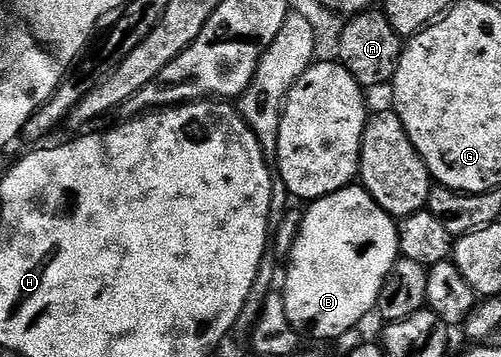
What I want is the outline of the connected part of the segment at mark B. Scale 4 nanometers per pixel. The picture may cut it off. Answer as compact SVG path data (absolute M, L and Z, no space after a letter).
M352 185L343 187L337 193L326 195L320 199L314 200L310 204L311 207L302 214L299 221L299 232L295 238L295 244L292 245L289 258L291 264L287 267L287 280L283 283L281 294L285 301L285 313L289 313L289 321L295 326L296 331L312 335L315 339L331 339L338 341L345 333L356 330L360 326L359 322L366 317L367 314L376 310L379 294L381 293L381 285L385 285L385 277L389 277L389 273L393 269L395 260L400 258L399 254L399 229L396 220L385 209L381 209L381 205L377 205L377 201L367 192L361 185Z

